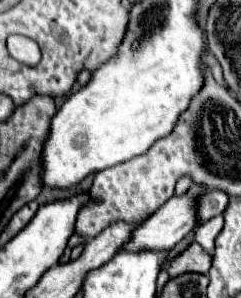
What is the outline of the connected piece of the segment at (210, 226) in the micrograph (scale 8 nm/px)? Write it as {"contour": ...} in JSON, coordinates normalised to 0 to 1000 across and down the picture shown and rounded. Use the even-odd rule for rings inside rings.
{"contour":[[[896,721],[896,728],[880,728],[871,742],[855,742],[846,755],[822,755],[813,768],[805,768],[805,809],[822,815],[822,822],[838,822],[838,836],[855,842],[855,849],[880,849],[880,836],[888,836],[888,802],[896,802],[896,789],[913,782],[913,768],[921,768],[921,721]]]}

